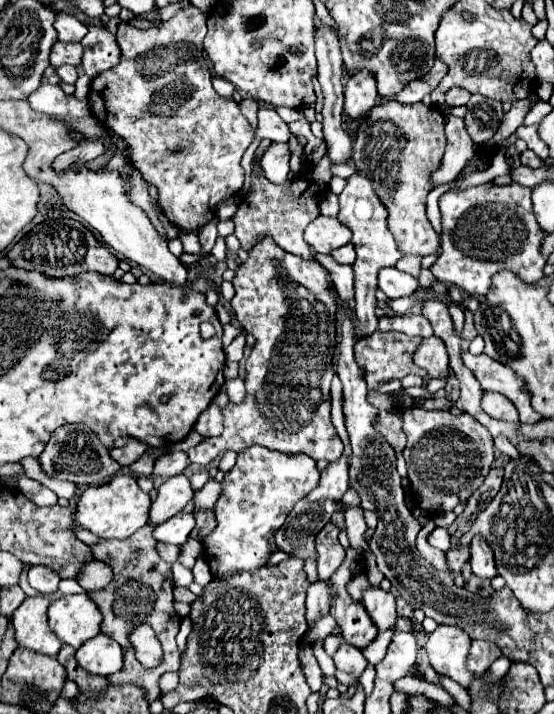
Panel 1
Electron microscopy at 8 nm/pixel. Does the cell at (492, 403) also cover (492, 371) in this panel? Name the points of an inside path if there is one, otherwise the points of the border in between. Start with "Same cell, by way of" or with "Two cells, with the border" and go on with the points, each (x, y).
Two cells, with the border (484, 392), (504, 394), (511, 400), (519, 411), (520, 423)

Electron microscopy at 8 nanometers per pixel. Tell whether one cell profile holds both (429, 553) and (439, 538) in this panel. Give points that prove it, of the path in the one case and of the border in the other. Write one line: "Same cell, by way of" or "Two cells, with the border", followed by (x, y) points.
Two cells, with the border (438, 527), (428, 535), (428, 541), (431, 546), (446, 553)

